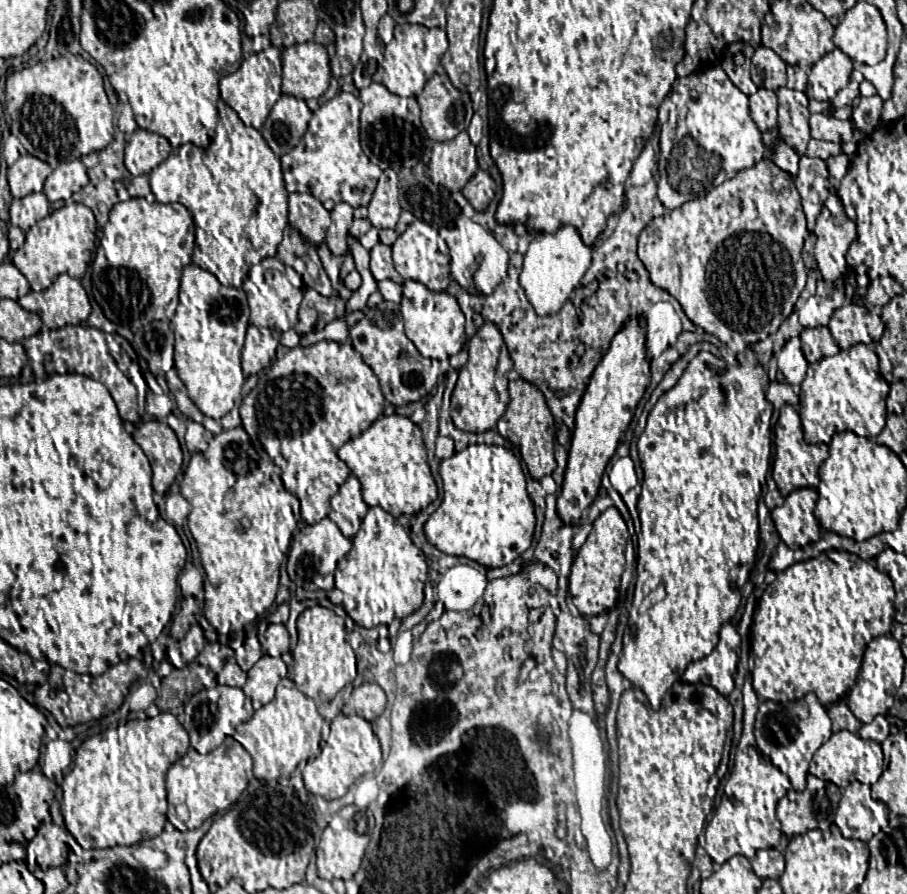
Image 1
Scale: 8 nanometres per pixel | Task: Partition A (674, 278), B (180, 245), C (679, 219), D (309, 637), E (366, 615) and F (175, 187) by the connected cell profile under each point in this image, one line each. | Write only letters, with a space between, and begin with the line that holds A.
A C
B
D
E
F

